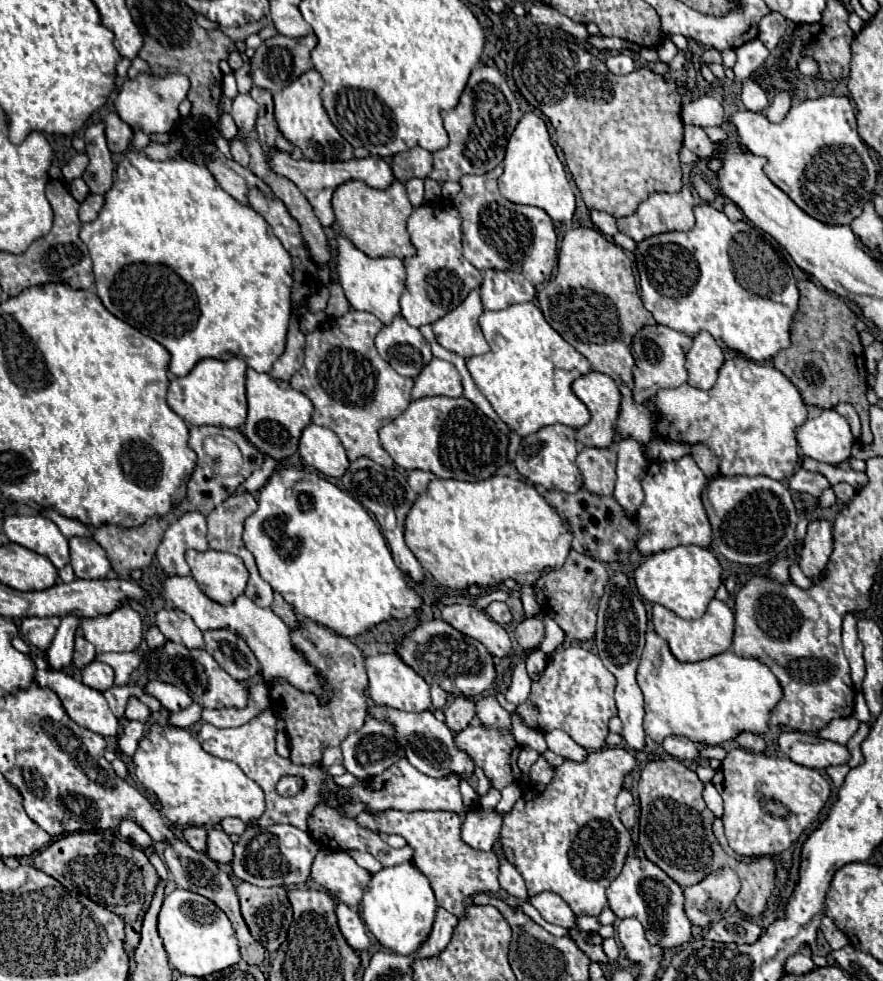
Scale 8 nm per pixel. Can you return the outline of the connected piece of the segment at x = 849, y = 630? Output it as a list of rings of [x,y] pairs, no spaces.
[[[852,613],[844,616],[842,643],[844,643],[844,653],[852,667],[852,681],[856,687],[860,687],[860,683],[864,679],[864,657],[862,657],[862,643],[856,637],[856,617]]]

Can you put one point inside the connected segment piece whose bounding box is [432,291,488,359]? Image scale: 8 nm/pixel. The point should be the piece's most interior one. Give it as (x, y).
(458, 331)

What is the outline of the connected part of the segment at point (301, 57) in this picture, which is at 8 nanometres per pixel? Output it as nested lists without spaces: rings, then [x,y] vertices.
[[[276,35],[272,39],[266,39],[254,53],[254,57],[250,59],[250,67],[252,67],[252,79],[258,87],[268,89],[268,91],[280,91],[286,85],[290,85],[292,81],[296,81],[304,71],[312,69],[312,59],[310,59],[310,51],[316,45],[316,37],[308,35],[304,39],[292,39],[286,35]]]

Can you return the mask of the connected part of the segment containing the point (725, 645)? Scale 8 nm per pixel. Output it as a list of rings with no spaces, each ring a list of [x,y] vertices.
[[[712,599],[706,613],[700,619],[680,619],[674,611],[668,611],[666,607],[660,607],[660,603],[654,603],[652,607],[652,623],[660,637],[664,637],[670,645],[670,651],[678,661],[702,661],[712,655],[718,655],[722,651],[728,651],[732,647],[734,637],[734,613],[728,609],[726,603]]]

